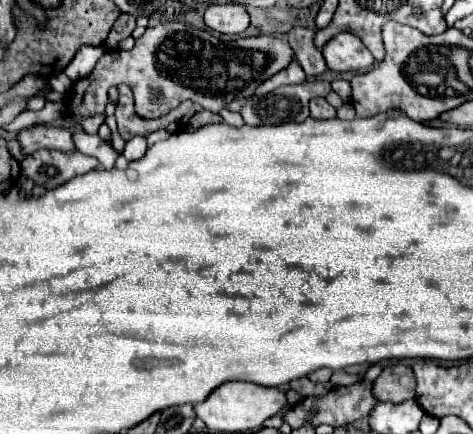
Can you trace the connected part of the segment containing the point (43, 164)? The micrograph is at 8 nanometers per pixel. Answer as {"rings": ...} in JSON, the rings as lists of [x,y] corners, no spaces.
{"rings":[[[34,152],[22,162],[22,174],[34,180],[36,186],[44,186],[46,190],[58,188],[70,178],[90,172],[98,166],[98,160],[84,156],[80,152],[64,154],[64,152]]]}

